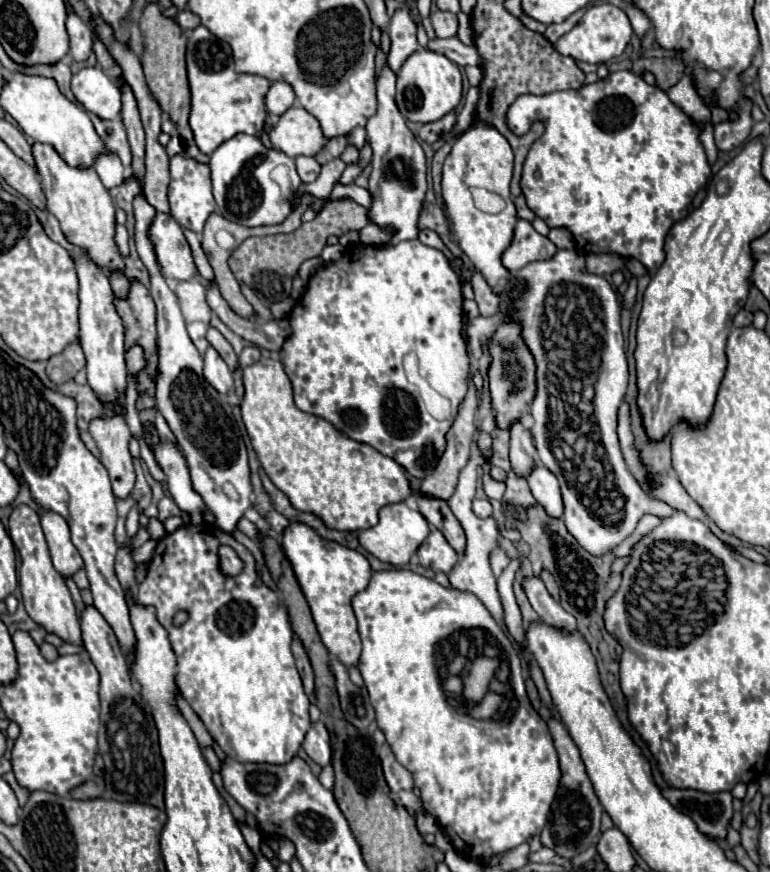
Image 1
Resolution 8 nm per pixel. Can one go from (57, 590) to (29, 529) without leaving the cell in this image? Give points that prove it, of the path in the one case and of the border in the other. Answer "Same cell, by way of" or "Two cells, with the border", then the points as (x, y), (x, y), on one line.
Same cell, by way of (55, 590), (38, 531)

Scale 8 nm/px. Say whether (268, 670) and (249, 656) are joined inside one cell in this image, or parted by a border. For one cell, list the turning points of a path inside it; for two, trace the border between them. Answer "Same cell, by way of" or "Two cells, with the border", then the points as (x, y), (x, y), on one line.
Same cell, by way of (256, 661)

